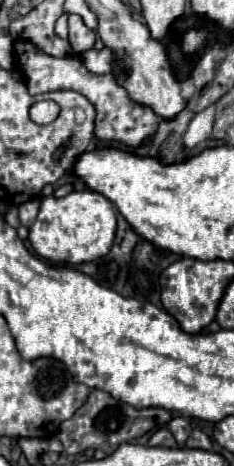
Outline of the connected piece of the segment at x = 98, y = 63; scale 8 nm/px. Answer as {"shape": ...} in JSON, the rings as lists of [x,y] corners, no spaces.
{"shape":[[[89,49],[89,51],[85,51],[85,53],[81,55],[81,59],[83,59],[83,63],[87,65],[87,69],[93,71],[93,73],[103,75],[103,73],[109,73],[109,71],[111,71],[113,55],[111,55],[109,49],[101,49],[101,51]]]}

